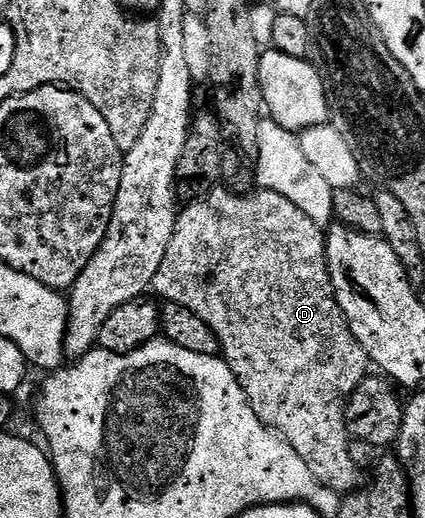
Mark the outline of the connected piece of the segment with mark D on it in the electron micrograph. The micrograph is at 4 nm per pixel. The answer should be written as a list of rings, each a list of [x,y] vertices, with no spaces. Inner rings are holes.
[[[216,187],[209,193],[204,193],[202,197],[190,202],[187,209],[178,214],[175,219],[175,230],[173,239],[169,239],[169,251],[165,251],[165,259],[161,259],[161,267],[157,267],[155,276],[154,292],[159,292],[163,296],[164,302],[172,301],[178,305],[189,307],[193,315],[205,319],[209,327],[213,327],[213,335],[217,335],[221,356],[227,362],[228,367],[233,371],[237,383],[245,391],[247,402],[253,407],[257,419],[265,423],[269,429],[274,429],[279,436],[285,438],[289,447],[301,455],[305,467],[317,475],[317,479],[325,487],[329,487],[335,493],[346,495],[354,493],[361,484],[361,470],[349,459],[347,446],[349,444],[349,434],[347,432],[347,400],[353,395],[353,391],[363,378],[368,376],[369,362],[367,353],[357,343],[345,315],[335,298],[331,273],[327,270],[327,242],[324,230],[305,211],[298,207],[293,207],[285,195],[277,195],[268,189],[259,189],[246,195],[233,193],[226,187]]]

